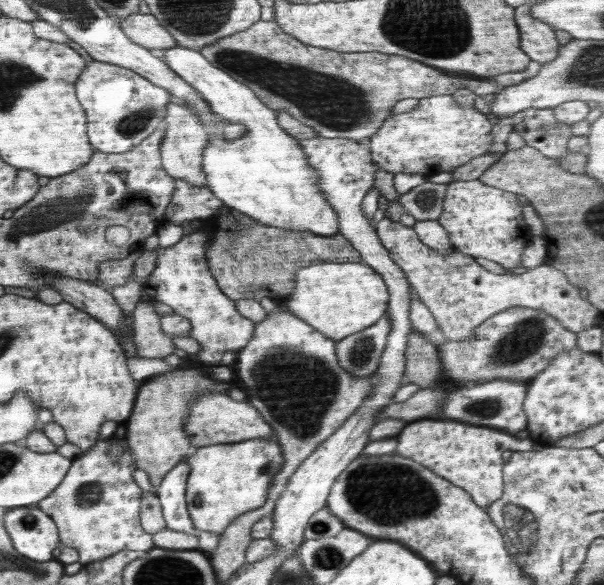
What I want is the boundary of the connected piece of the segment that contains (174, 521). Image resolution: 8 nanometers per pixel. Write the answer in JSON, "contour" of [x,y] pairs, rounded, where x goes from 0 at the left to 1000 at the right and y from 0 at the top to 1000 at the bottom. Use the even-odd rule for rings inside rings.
{"contour":[[[305,779],[270,815],[258,844],[265,855],[275,901],[308,913],[325,913],[306,851],[308,819],[315,809],[311,785],[315,779]]]}

